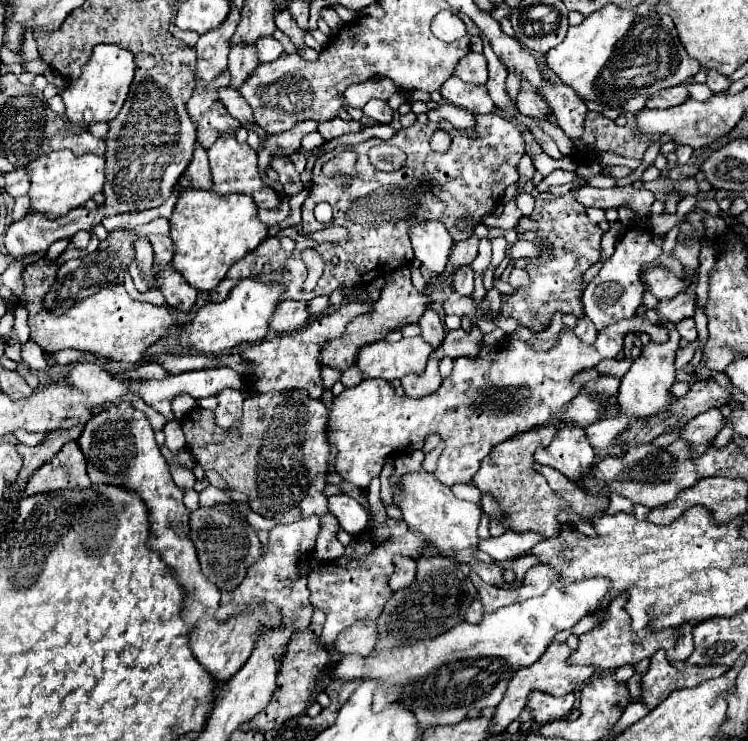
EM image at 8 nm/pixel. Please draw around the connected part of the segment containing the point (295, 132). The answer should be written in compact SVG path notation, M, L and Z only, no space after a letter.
M301 121L291 131L285 131L281 135L265 135L261 137L261 145L257 149L259 155L259 171L265 173L265 165L271 163L271 157L289 157L299 151L301 139L307 133L313 133L317 129L315 121Z

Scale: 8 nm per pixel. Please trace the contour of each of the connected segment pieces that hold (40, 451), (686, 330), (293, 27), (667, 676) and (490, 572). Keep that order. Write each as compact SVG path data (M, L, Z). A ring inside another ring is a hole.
M85 425L81 427L71 427L69 431L51 431L49 437L35 445L35 447L25 447L25 445L17 445L17 451L21 453L23 457L23 469L17 477L17 481L13 483L13 497L17 493L23 493L25 491L25 483L27 483L27 477L37 469L41 467L45 461L49 461L53 455L57 455L57 451L61 451L61 447L65 443L71 443L71 441L77 441L81 431L85 429Z
M693 317L681 319L681 321L677 323L675 329L677 329L677 331L681 333L681 337L685 337L687 341L695 341L695 339L697 339L697 329L695 329L695 321L693 321Z
M289 9L277 11L277 15L275 15L275 25L293 41L293 45L303 45L303 33L305 33L305 31L297 27L297 23L295 23L295 19L291 17Z
M657 651L651 657L651 667L645 673L645 679L641 679L641 695L639 701L645 703L645 707L651 711L657 707L669 693L685 687L697 687L699 683L707 679L721 677L727 671L725 665L711 665L711 667L693 667L687 663L683 671L669 665L665 659L665 651Z
M419 469L419 471L413 471L413 473L405 473L397 481L397 487L399 487L401 493L393 495L393 501L401 509L403 521L413 531L421 531L431 541L431 545L437 547L443 555L453 557L459 563L469 563L471 569L485 583L491 583L491 585L501 585L503 583L501 569L497 565L473 561L473 555L477 553L477 543L479 543L477 525L479 525L479 519L481 519L481 509L475 503L457 499L447 485L441 485L437 481L437 477L433 473L427 473L425 469Z

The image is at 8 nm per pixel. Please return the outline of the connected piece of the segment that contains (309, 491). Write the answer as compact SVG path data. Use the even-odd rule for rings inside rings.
M283 391L245 399L241 427L237 427L237 431L225 431L223 427L217 427L209 409L193 409L181 419L181 427L187 437L187 449L193 453L195 461L205 471L217 471L229 483L229 487L245 493L249 497L251 511L265 519L273 519L275 523L293 523L309 515L323 517L327 513L327 497L323 495L331 447L325 437L327 419L329 409L319 399L309 399L307 395L297 399L297 391Z

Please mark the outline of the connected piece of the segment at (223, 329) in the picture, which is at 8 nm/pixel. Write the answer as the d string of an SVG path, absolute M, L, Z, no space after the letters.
M239 279L229 297L221 303L205 303L195 319L179 329L179 343L183 349L195 349L207 355L225 355L241 343L263 341L269 331L269 319L279 305L285 287L281 283L265 283L261 279Z

